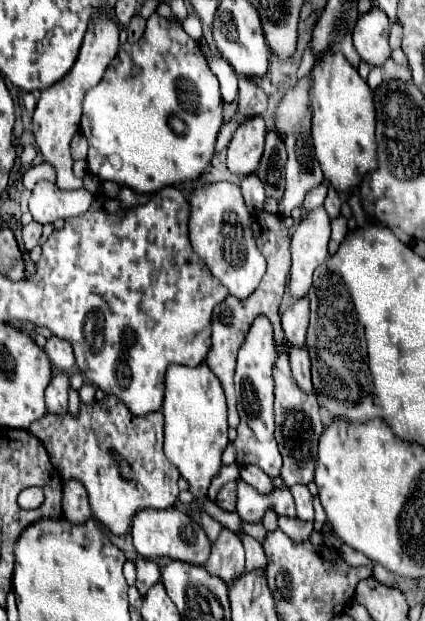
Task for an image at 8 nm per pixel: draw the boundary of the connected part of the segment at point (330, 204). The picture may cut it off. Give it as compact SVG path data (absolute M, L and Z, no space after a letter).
M329 186L329 194L327 194L323 206L331 218L337 218L341 214L341 196L333 186Z

